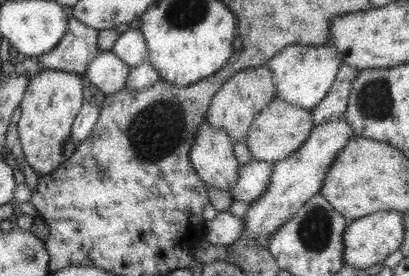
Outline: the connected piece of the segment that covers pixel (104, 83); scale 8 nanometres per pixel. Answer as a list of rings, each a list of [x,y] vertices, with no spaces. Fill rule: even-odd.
[[[102,51],[90,61],[85,73],[86,77],[90,79],[90,83],[107,97],[125,89],[130,70],[131,68],[112,51]]]

